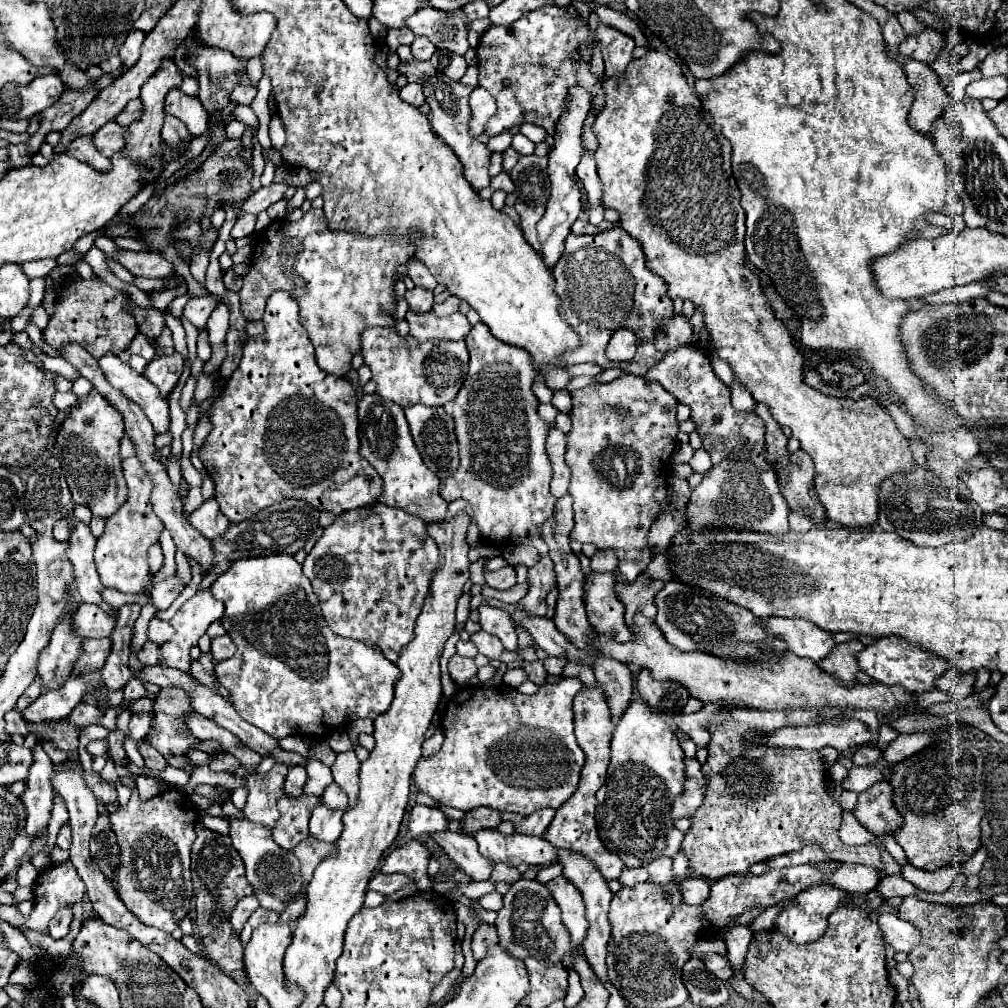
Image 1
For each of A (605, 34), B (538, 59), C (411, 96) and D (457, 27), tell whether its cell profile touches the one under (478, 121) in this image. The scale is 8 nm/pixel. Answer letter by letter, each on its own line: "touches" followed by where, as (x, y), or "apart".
A: apart
B: touches (494, 101)
C: apart
D: apart

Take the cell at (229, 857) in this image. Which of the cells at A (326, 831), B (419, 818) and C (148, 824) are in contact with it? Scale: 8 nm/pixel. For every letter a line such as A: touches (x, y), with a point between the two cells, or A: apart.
A: apart
B: apart
C: touches (195, 834)

